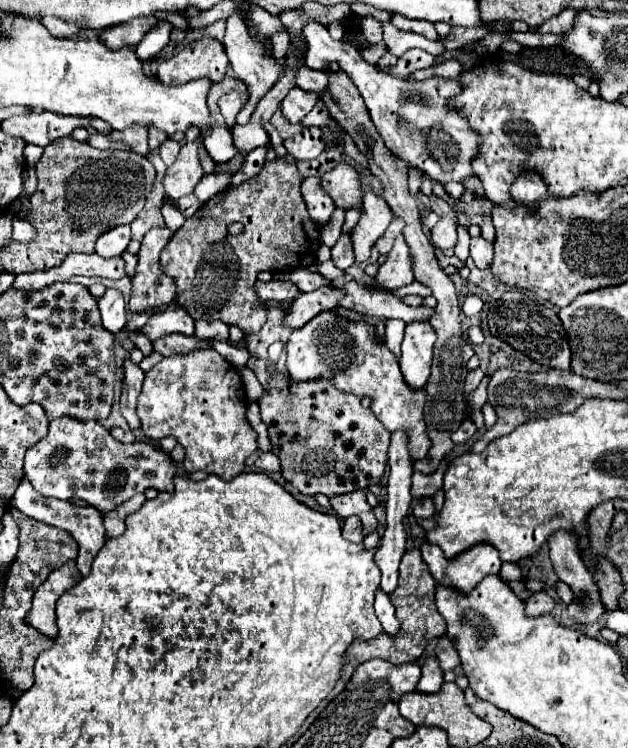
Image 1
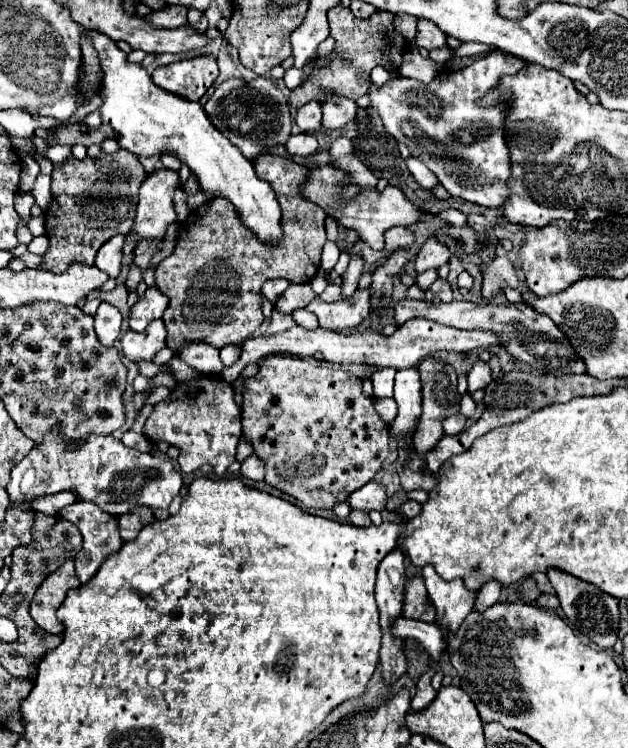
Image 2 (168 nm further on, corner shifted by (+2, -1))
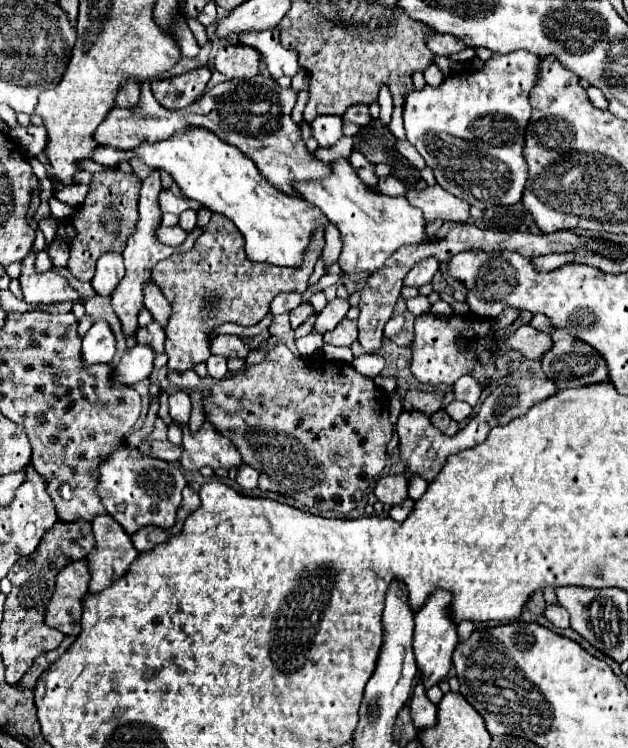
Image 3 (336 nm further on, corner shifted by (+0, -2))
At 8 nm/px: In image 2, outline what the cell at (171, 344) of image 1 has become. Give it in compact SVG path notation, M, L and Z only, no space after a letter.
M192 343L186 345L184 349L178 351L178 357L182 361L186 361L188 365L192 365L198 373L220 373L224 365L220 365L220 357L218 357L218 349L208 345L208 343Z

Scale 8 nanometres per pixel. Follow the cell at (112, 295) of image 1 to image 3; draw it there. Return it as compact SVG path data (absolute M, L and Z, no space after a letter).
M100 318L92 324L92 328L88 330L88 334L82 340L82 358L88 364L104 364L104 362L112 362L114 354L116 354L116 336L110 328L110 324Z

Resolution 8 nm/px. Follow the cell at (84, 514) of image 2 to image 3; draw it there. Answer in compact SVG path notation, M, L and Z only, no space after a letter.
M100 514L92 518L90 524L96 538L96 546L86 556L92 576L88 590L100 592L128 570L128 566L138 556L138 550L130 542L130 536L110 514Z

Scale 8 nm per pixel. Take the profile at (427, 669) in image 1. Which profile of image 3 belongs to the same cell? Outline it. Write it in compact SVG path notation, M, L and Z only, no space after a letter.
M418 680L418 684L414 686L412 700L410 700L410 716L418 730L426 728L426 726L434 726L434 722L436 722L436 704L432 704L428 700L422 680Z

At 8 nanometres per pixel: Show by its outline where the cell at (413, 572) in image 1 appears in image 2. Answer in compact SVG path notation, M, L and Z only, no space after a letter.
M422 577L408 581L408 589L406 589L406 597L404 597L404 617L416 619L416 621L426 621L426 623L432 623L436 619L434 607L428 601Z

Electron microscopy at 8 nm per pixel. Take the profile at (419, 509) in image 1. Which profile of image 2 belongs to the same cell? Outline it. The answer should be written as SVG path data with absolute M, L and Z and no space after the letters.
M406 501L404 505L398 507L398 513L400 513L404 519L410 519L410 517L416 517L416 515L420 513L420 509L422 509L420 503L416 503L416 501Z

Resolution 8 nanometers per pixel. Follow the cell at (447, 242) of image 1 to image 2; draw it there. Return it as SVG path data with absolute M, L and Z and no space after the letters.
M430 237L418 251L416 255L416 273L424 273L428 269L438 269L442 267L444 263L448 263L450 259L450 251L448 247L436 239L436 237Z

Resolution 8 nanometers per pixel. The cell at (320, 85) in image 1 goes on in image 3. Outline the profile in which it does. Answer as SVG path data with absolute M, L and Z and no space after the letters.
M366 104L350 106L350 108L344 112L342 120L346 120L346 122L354 122L354 124L358 124L358 126L364 126L364 124L368 124L368 120L370 120L370 110L368 110Z

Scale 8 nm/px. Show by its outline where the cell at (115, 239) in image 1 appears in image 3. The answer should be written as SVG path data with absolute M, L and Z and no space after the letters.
M106 252L98 258L96 264L96 274L92 278L92 288L96 294L102 296L110 296L114 286L122 280L124 274L124 262L122 262L122 254L116 252Z

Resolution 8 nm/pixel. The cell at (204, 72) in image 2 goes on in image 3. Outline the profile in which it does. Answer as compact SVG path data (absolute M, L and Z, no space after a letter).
M208 66L184 72L180 76L172 76L172 78L164 78L164 80L154 80L152 82L152 94L156 96L156 100L170 108L186 108L190 106L206 88L208 80L210 80L212 72Z

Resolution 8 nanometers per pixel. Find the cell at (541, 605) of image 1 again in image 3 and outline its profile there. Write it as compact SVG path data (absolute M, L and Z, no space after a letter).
M548 604L544 610L544 616L556 626L556 628L566 628L568 626L568 612L560 604Z

